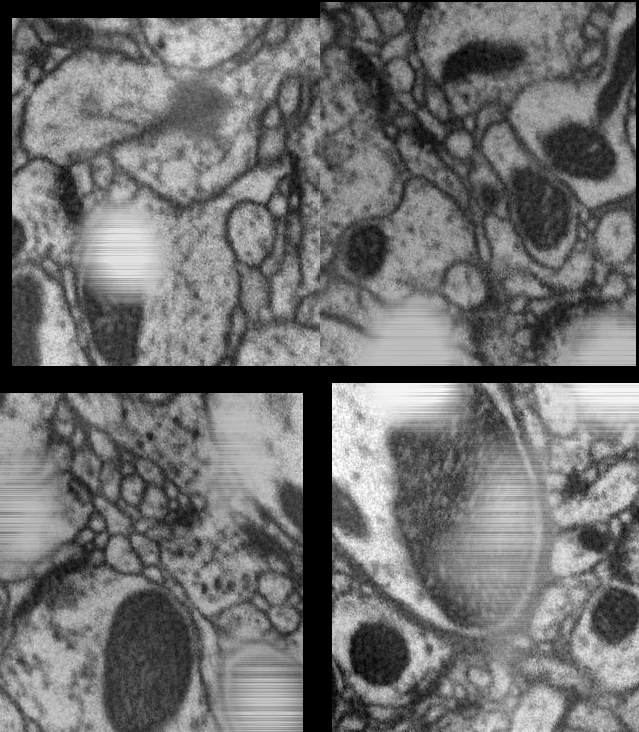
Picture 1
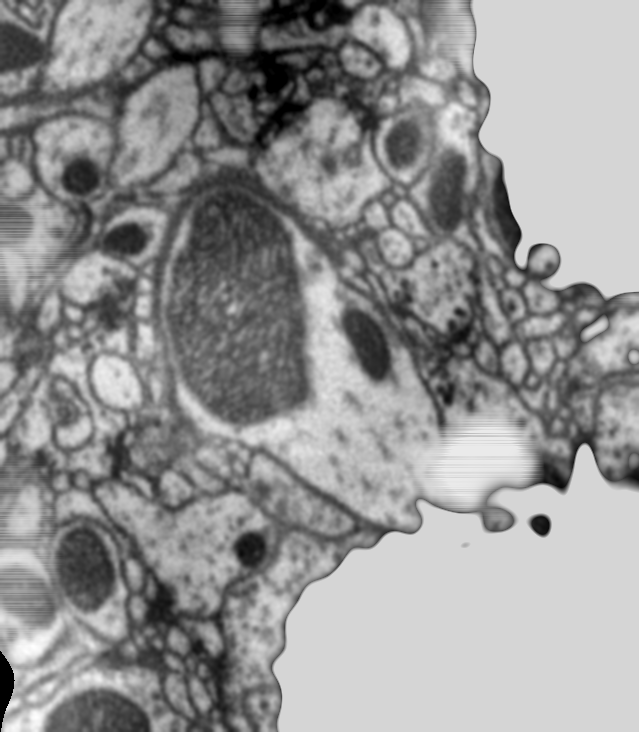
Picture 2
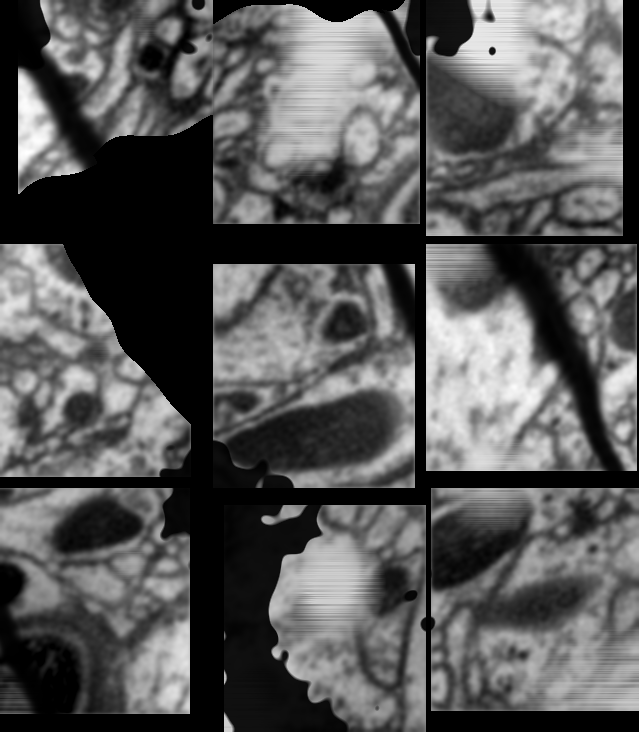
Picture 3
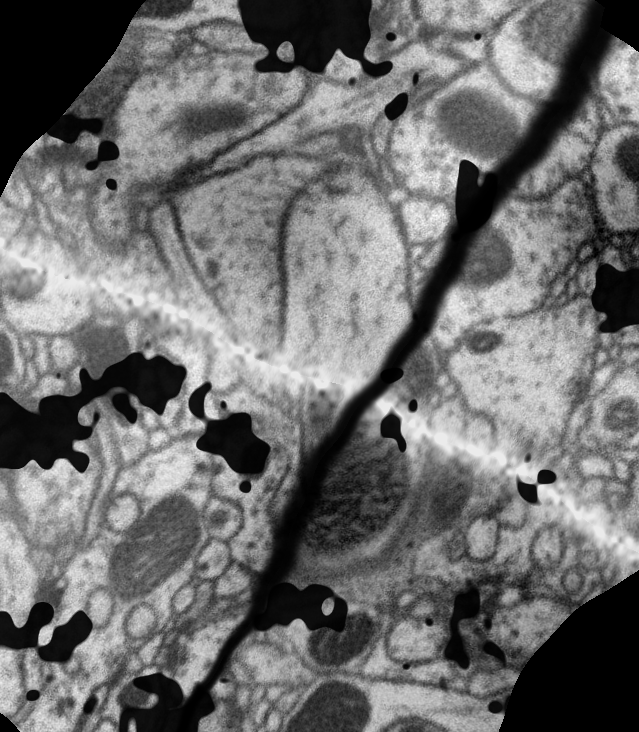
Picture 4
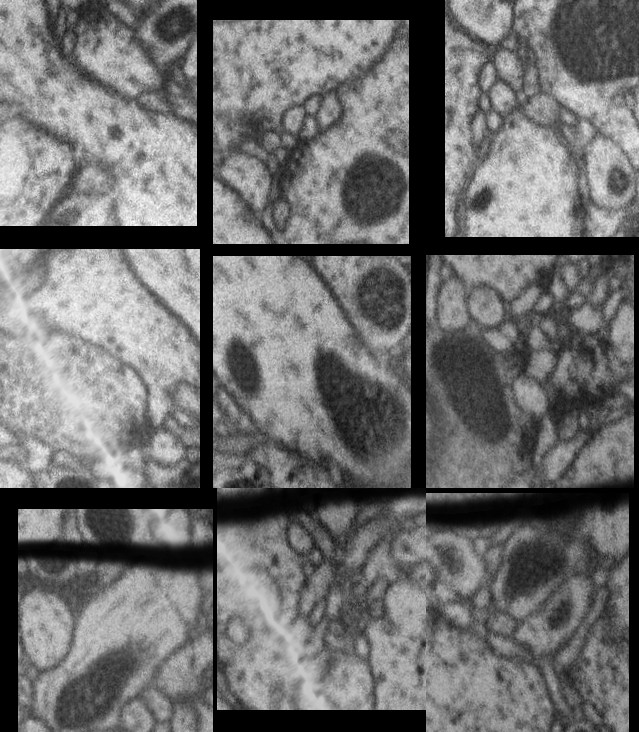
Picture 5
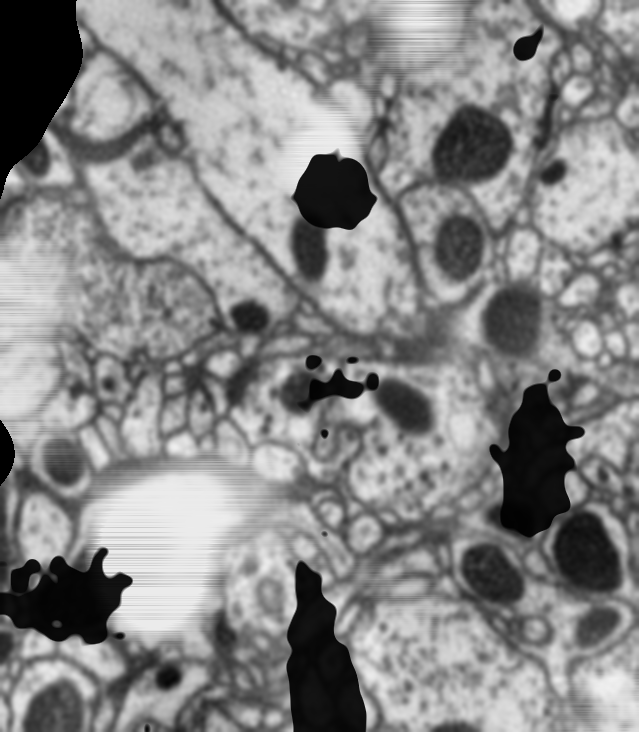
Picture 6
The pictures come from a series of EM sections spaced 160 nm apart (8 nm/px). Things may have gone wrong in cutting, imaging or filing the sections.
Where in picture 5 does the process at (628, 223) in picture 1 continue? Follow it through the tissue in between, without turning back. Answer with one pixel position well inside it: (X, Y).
(625, 339)

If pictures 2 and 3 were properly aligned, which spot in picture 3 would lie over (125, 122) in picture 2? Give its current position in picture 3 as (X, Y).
(93, 493)

